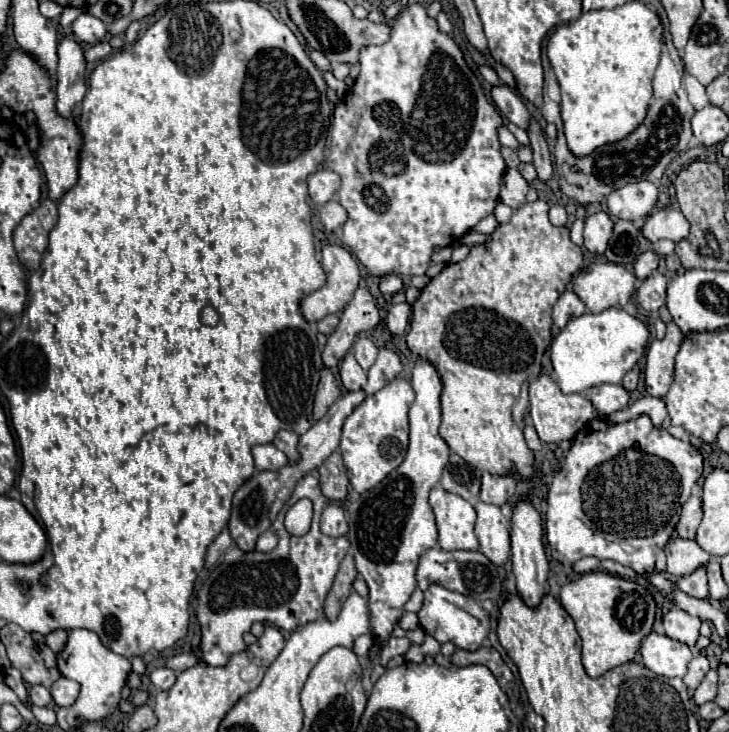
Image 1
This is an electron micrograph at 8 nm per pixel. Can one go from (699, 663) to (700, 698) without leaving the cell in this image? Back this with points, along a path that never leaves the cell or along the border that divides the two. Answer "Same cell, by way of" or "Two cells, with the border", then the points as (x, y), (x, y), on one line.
Two cells, with the border (691, 694), (695, 691), (695, 688), (697, 688), (697, 686), (699, 686), (699, 684), (703, 681), (703, 678), (705, 678), (707, 672), (710, 669)

